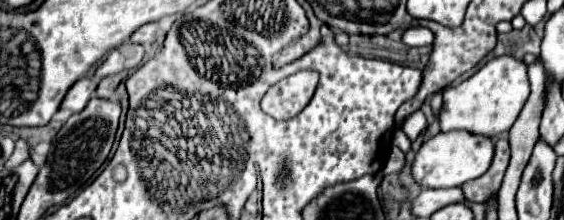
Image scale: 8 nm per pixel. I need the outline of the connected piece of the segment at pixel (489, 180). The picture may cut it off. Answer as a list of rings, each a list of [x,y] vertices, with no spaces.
[[[501,138],[495,144],[495,156],[491,168],[481,178],[461,186],[465,194],[465,202],[477,202],[477,204],[489,202],[489,198],[493,198],[493,194],[499,192],[507,166],[509,166],[509,140]]]

